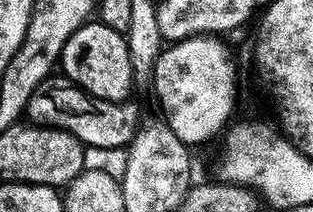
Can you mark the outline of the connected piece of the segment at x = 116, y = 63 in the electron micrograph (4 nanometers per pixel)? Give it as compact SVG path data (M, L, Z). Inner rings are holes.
M98 19L89 20L88 24L78 27L70 39L66 39L58 65L63 76L98 99L125 100L134 84L127 36L118 31L110 31L110 27Z

